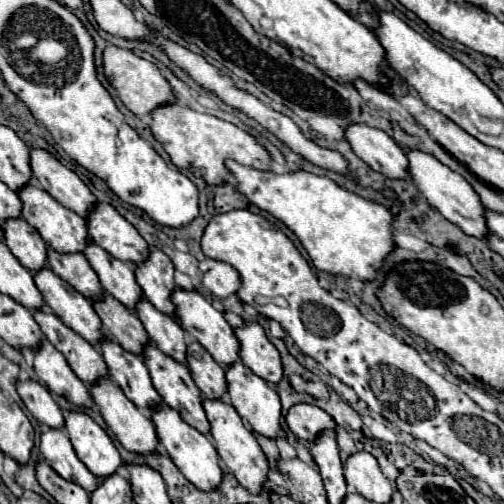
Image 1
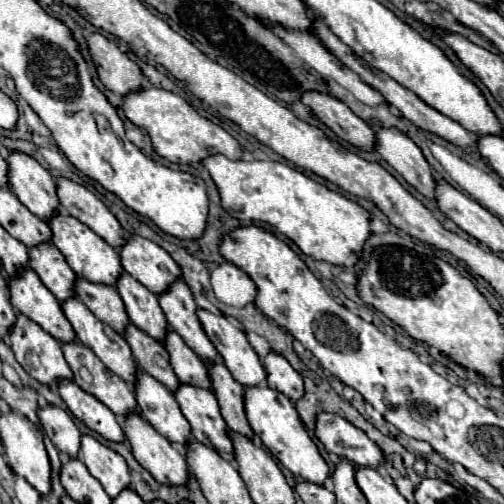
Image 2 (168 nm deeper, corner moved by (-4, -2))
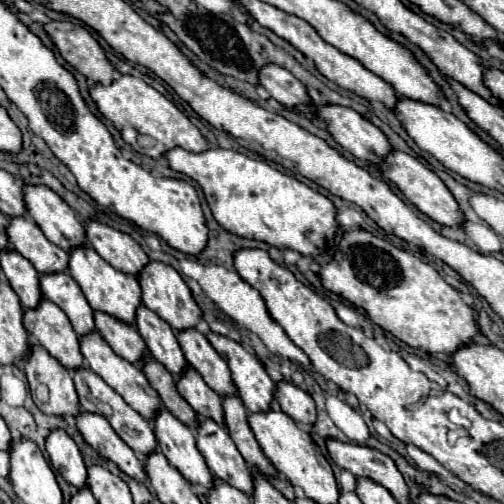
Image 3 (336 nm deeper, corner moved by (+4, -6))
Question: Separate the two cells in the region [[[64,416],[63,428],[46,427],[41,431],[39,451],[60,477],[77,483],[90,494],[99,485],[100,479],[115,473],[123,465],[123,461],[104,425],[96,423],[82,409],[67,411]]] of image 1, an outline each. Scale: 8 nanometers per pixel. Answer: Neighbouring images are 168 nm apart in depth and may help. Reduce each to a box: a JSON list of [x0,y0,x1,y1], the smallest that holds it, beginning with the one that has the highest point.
[[63,411,123,478],[39,427,100,494]]

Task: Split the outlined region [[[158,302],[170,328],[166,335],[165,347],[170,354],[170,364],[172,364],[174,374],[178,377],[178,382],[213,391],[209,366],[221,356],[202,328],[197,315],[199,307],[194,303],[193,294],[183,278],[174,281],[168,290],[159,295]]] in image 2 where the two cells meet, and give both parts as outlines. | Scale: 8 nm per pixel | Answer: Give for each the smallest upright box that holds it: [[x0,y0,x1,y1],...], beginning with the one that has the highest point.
[[158,278,221,366],[165,329,213,391]]

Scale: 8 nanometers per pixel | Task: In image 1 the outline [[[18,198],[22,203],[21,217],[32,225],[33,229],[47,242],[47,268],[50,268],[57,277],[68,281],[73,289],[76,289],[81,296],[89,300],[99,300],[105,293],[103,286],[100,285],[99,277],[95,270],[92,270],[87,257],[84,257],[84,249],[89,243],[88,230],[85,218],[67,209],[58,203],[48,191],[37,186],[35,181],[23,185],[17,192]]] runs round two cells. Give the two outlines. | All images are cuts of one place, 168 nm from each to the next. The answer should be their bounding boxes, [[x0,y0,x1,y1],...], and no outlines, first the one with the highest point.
[[17,181,90,253],[47,246,105,300]]

